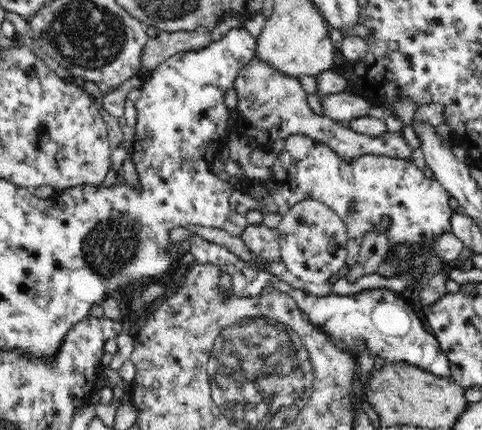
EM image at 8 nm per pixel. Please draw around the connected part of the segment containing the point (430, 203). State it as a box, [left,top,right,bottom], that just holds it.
[229,135,454,268]

